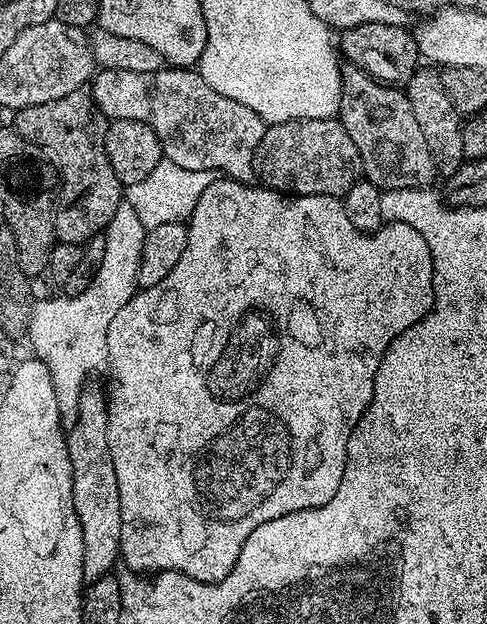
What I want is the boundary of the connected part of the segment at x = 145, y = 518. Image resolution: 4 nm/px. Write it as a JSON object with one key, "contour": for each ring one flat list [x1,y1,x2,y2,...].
{"contour":[[227,177,213,178,212,184,198,197,198,205,194,205,192,218,187,220,188,240,186,241,186,253,180,255,178,265,158,285,137,290,122,309,118,309,114,321,110,321,110,329,106,332,106,349,108,350,108,387,106,386,106,398,108,400,108,440,110,441,110,457,114,457,114,473,118,477,118,497,122,509,122,533,120,534,120,559,127,570,137,573,155,573,157,571,177,571,186,573,194,581,203,583,221,583,232,569,238,557,242,553,242,545,246,545,246,537,258,529,258,525,266,525,266,521,274,521,274,517,282,517,286,513,295,511,311,511,317,507,325,507,338,493,338,485,342,485,342,473,346,469,346,445,350,441,350,433,358,425,358,421,366,413,366,409,372,400,374,393,374,381,380,368,382,357,386,349,392,344,398,335,406,329,410,329,418,321,422,321,432,312,432,254,430,245,414,229,405,223,385,222,379,229,371,233,354,229,350,225,350,217,346,217,346,209,343,202,335,195,290,195,282,191,273,191,270,187,253,185,252,183,240,183,236,179]]}

